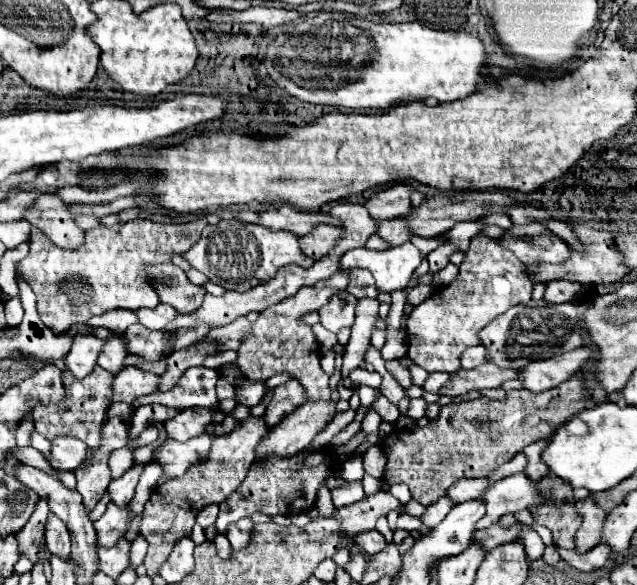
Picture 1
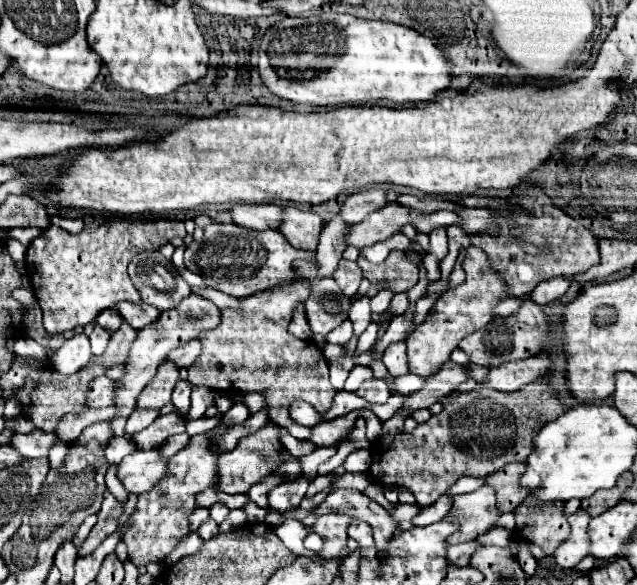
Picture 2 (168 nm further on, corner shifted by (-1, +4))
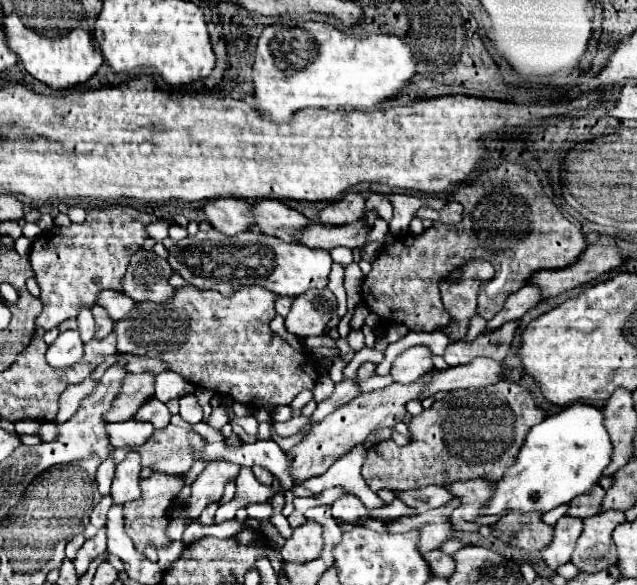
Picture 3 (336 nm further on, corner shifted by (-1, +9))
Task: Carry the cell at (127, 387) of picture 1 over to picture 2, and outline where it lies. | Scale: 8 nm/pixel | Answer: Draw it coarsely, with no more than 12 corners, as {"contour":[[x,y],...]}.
{"contour":[[92,379],[86,405],[98,409],[112,405],[114,381]]}

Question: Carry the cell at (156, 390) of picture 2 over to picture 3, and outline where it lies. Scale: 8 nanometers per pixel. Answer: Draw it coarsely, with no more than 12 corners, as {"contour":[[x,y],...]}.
{"contour":[[128,374],[106,422],[130,420],[154,396],[154,374]]}

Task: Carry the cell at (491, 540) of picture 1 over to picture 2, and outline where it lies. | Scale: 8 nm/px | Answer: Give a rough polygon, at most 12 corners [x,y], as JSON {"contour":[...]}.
{"contour":[[476,541],[450,545],[446,561],[452,567],[466,567]]}

